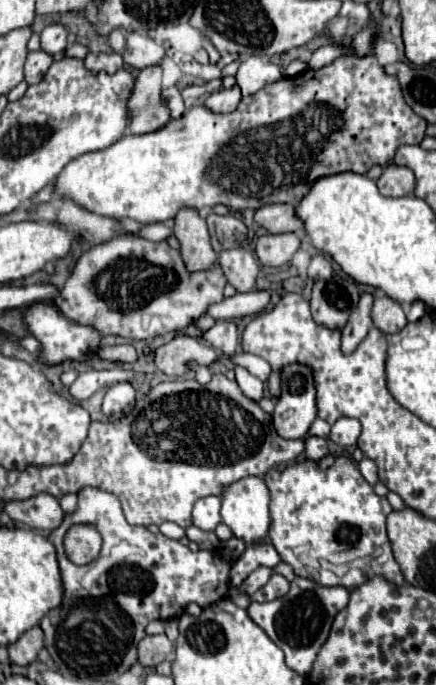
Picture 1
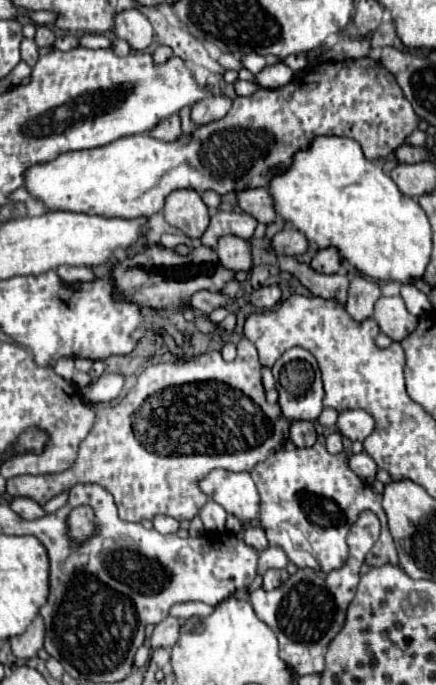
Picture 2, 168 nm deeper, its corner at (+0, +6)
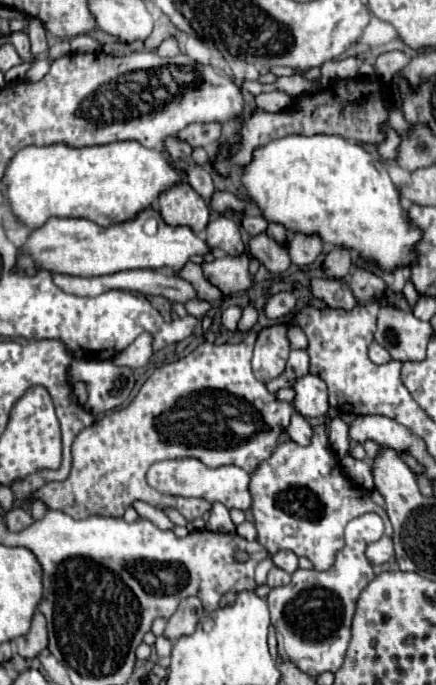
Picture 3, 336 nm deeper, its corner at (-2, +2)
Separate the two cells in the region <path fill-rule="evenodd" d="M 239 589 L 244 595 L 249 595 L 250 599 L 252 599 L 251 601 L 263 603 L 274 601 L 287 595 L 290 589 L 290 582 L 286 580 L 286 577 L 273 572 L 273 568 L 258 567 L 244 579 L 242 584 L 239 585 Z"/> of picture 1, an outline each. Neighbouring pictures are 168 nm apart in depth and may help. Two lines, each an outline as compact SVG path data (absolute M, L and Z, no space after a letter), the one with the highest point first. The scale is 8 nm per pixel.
M258 567L239 585L241 593L251 596L255 591L259 591L263 585L266 585L272 574L273 568Z
M273 572L266 585L263 585L259 591L255 591L250 599L259 603L274 601L287 595L289 589L290 582L286 580L286 577Z

